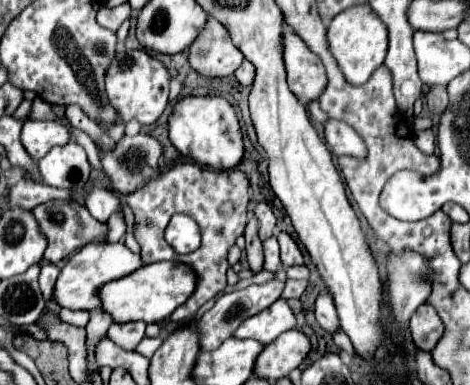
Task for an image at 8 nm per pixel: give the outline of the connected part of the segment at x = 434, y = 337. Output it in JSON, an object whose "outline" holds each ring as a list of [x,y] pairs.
{"outline":[[[429,303],[421,305],[411,317],[411,337],[421,351],[433,351],[443,335],[443,323]]]}

